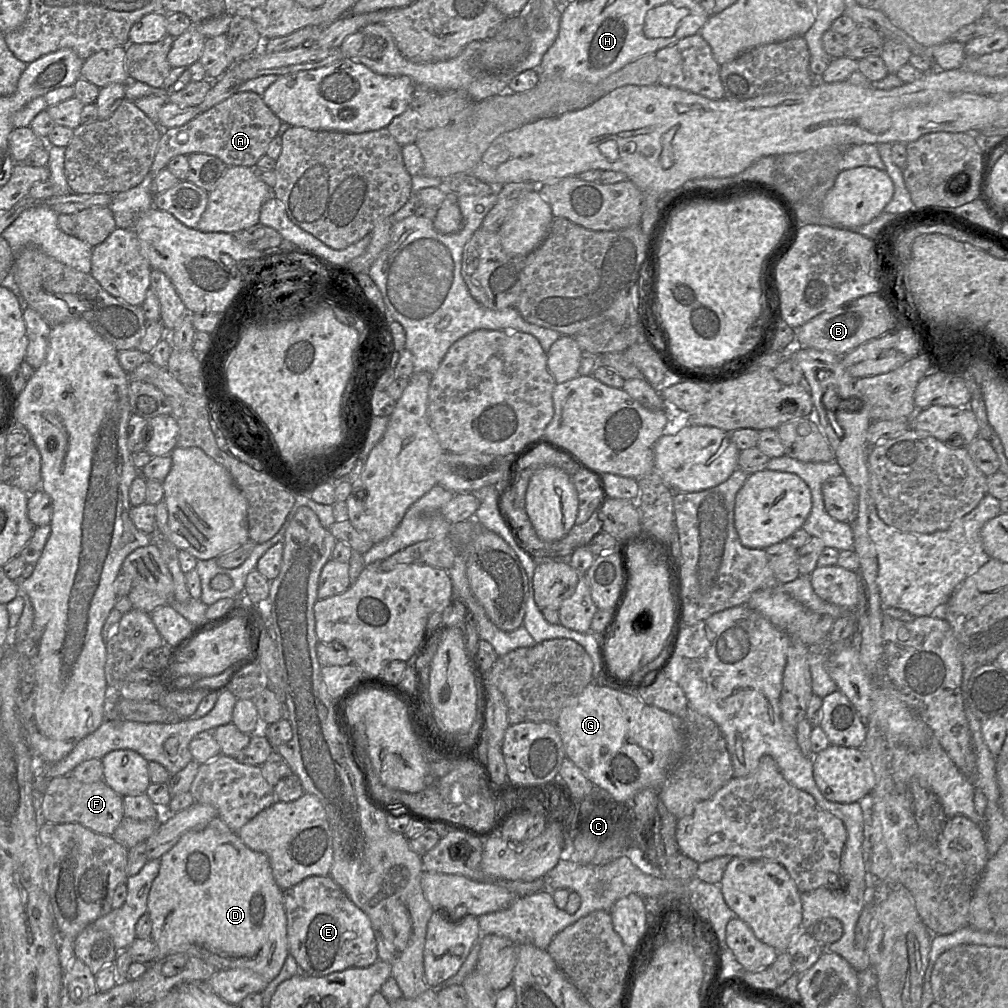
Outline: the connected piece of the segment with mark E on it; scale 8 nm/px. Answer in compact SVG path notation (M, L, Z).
M329 875L311 876L284 890L283 903L288 951L300 972L321 977L349 968L368 967L379 959L369 917Z

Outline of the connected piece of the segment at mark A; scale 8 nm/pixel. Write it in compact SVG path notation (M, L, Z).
M237 92L182 126L163 129L149 174L152 174L152 179L155 179L157 174L167 167L172 158L194 153L206 153L216 156L227 166L254 167L257 161L266 155L269 143L277 136L281 123L282 121L265 104L259 94L255 92Z

